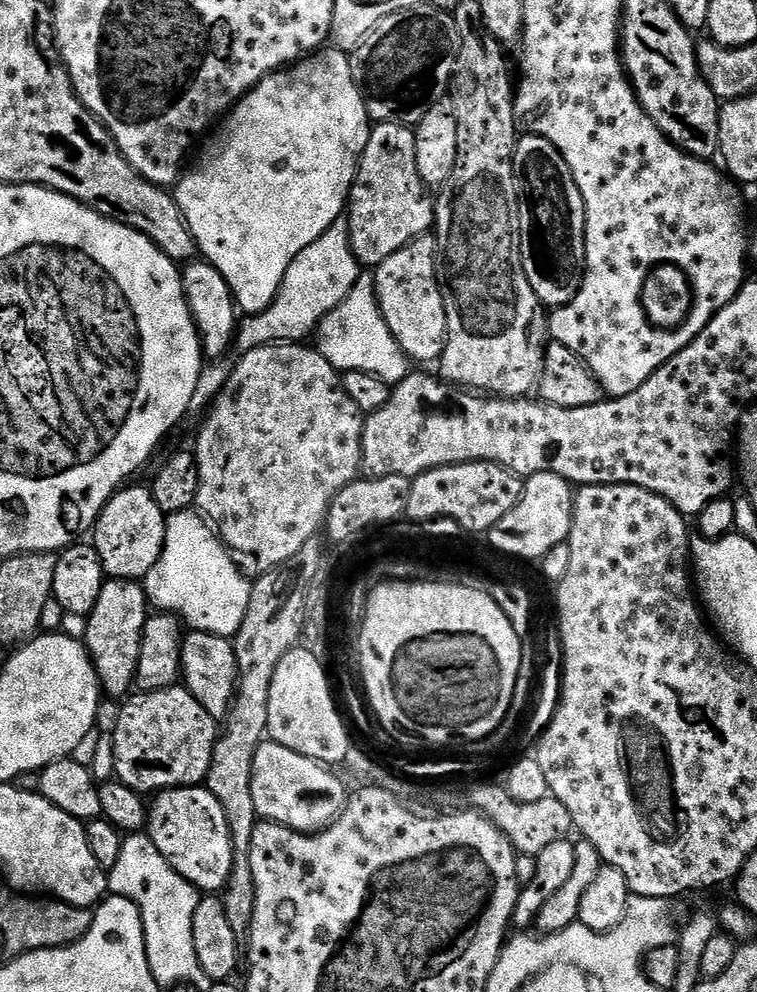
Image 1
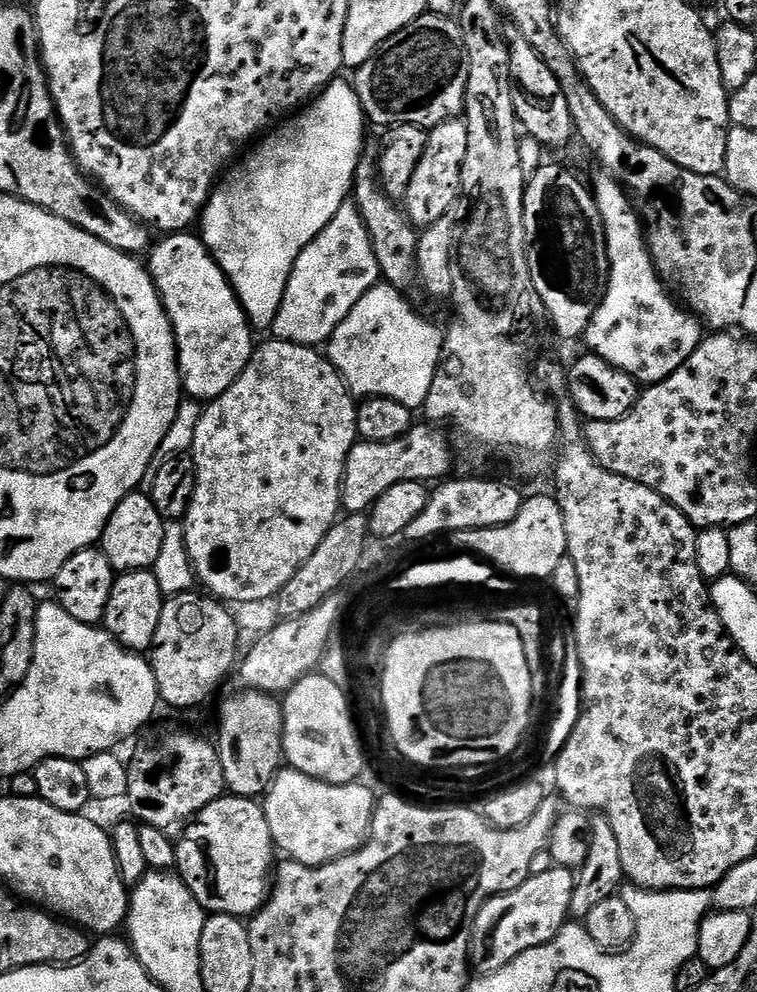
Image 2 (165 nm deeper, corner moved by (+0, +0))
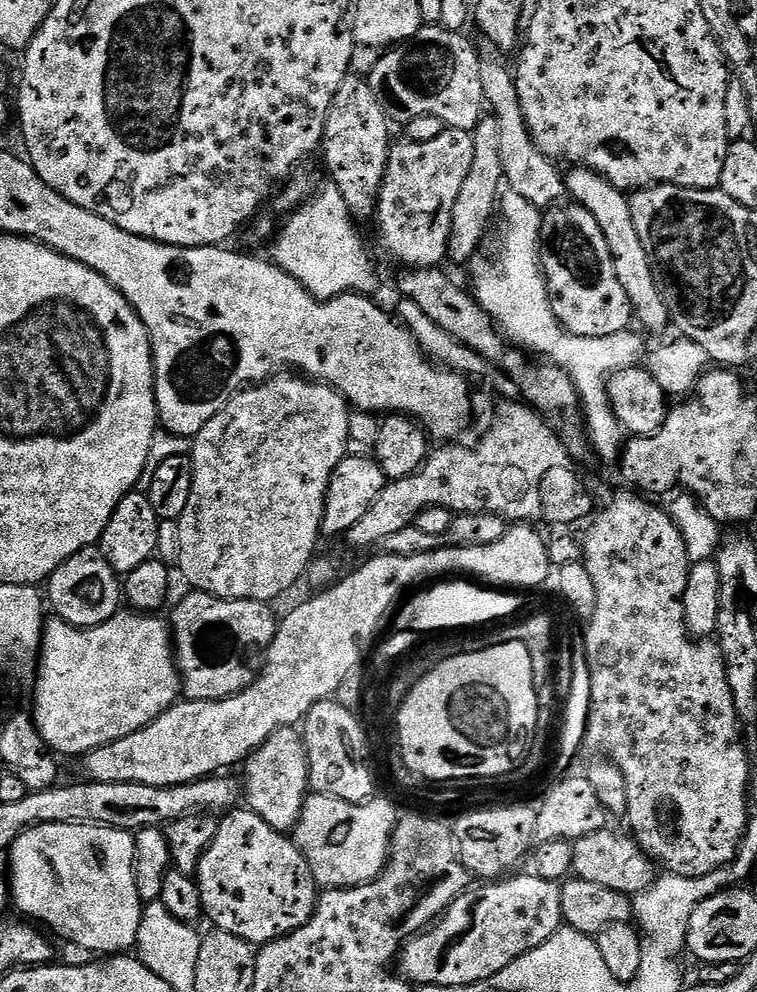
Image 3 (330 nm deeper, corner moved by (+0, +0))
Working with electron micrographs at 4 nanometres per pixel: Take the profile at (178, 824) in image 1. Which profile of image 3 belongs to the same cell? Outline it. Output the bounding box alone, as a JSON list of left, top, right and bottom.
[194,810,318,946]

